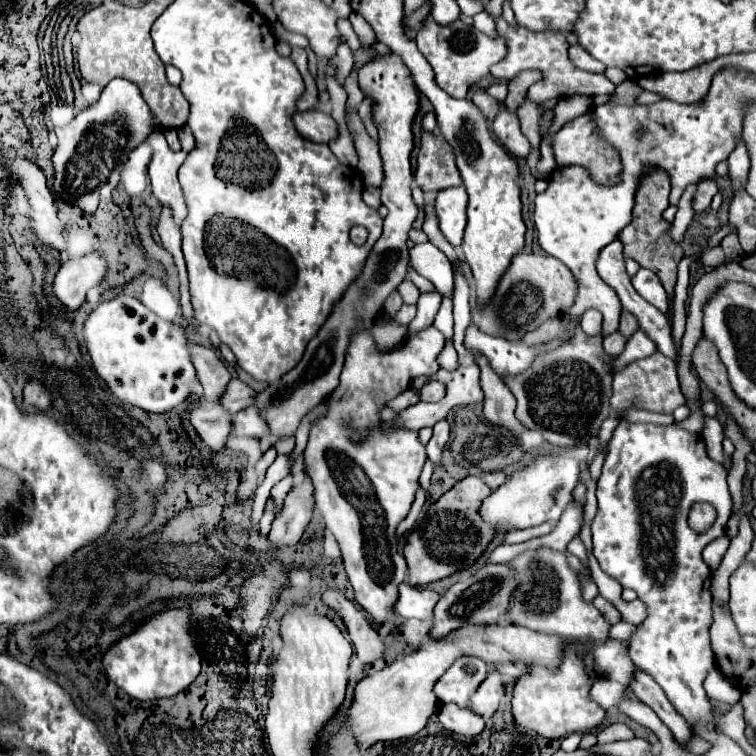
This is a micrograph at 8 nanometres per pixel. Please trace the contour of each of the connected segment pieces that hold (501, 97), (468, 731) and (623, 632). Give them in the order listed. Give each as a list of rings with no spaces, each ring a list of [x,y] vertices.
[[[496,82],[485,88],[485,92],[499,101],[504,101],[508,94],[508,85],[504,82]]]
[[[453,703],[443,705],[437,719],[447,731],[457,733],[457,735],[465,735],[465,737],[477,737],[485,727],[483,717],[475,715],[469,709],[461,709],[461,707],[453,705]]]
[[[619,621],[617,625],[611,627],[609,631],[609,637],[617,639],[617,641],[625,641],[629,645],[629,637],[633,637],[633,633],[637,631],[637,625],[629,623],[629,621]]]

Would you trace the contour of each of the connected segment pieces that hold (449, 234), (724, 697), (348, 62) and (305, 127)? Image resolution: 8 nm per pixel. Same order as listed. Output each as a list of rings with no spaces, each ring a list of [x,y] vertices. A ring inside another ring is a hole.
[[[463,185],[443,189],[437,193],[435,211],[439,217],[439,229],[453,247],[459,247],[463,241],[463,229],[467,223],[465,207],[467,207],[467,193]]]
[[[711,669],[703,681],[703,687],[707,691],[707,697],[713,701],[721,701],[727,705],[733,705],[739,701],[741,691],[735,689],[735,685],[719,671],[719,669]]]
[[[343,43],[343,45],[337,47],[335,59],[337,59],[337,79],[339,79],[339,83],[343,85],[345,77],[349,75],[351,67],[353,67],[353,53],[351,53],[351,49]]]
[[[319,109],[293,113],[293,125],[299,131],[299,135],[315,143],[329,143],[337,135],[337,125],[333,117]]]

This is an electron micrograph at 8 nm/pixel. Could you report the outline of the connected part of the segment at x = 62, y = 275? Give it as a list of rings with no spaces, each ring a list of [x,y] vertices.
[[[97,253],[69,259],[53,281],[53,295],[69,310],[76,310],[82,305],[85,293],[103,279],[103,273],[105,261]]]

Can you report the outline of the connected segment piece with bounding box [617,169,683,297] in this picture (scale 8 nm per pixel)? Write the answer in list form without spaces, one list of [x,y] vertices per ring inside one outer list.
[[[663,169],[647,171],[641,177],[637,193],[635,193],[633,219],[625,229],[621,229],[617,239],[623,243],[625,259],[635,259],[641,267],[655,271],[655,275],[661,279],[669,297],[673,297],[673,287],[675,287],[675,279],[677,279],[677,263],[683,257],[683,249],[681,249],[681,245],[667,239],[669,223],[663,221],[663,217],[661,217],[661,213],[669,207],[669,191],[671,191],[669,173],[665,173]]]

